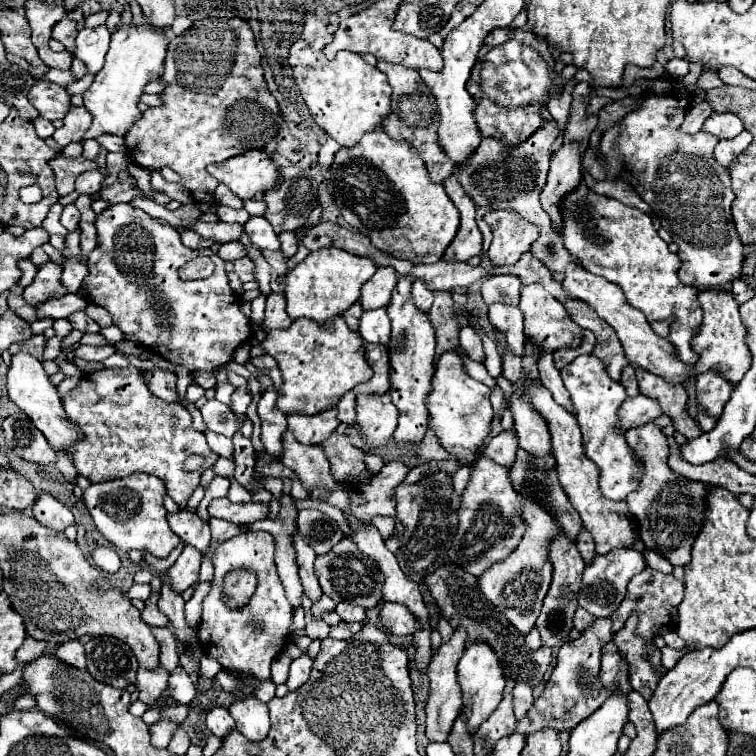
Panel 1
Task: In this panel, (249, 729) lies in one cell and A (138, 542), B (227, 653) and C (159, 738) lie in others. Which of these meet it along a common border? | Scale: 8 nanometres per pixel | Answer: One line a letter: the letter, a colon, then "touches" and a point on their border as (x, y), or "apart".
A: apart
B: touches (245, 696)
C: apart

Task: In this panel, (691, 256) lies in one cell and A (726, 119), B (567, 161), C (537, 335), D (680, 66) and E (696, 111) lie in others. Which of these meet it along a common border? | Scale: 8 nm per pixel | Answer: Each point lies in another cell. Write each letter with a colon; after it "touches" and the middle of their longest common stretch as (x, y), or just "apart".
A: touches (710, 133)
B: touches (581, 161)
C: apart
D: touches (672, 77)
E: touches (682, 124)

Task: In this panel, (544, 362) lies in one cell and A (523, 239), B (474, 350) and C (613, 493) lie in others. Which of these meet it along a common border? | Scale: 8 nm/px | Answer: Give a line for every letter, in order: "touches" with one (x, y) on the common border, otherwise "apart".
A: apart
B: apart
C: touches (566, 391)

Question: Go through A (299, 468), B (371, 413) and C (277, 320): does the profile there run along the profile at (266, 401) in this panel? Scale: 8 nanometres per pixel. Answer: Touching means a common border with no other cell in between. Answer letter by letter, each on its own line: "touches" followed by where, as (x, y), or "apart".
A: touches (281, 443)
B: apart
C: apart

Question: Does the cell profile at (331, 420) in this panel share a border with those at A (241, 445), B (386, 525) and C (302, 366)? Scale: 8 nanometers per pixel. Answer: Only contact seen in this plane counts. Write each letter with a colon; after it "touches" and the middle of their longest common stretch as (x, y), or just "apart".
A: apart
B: apart
C: touches (310, 414)

